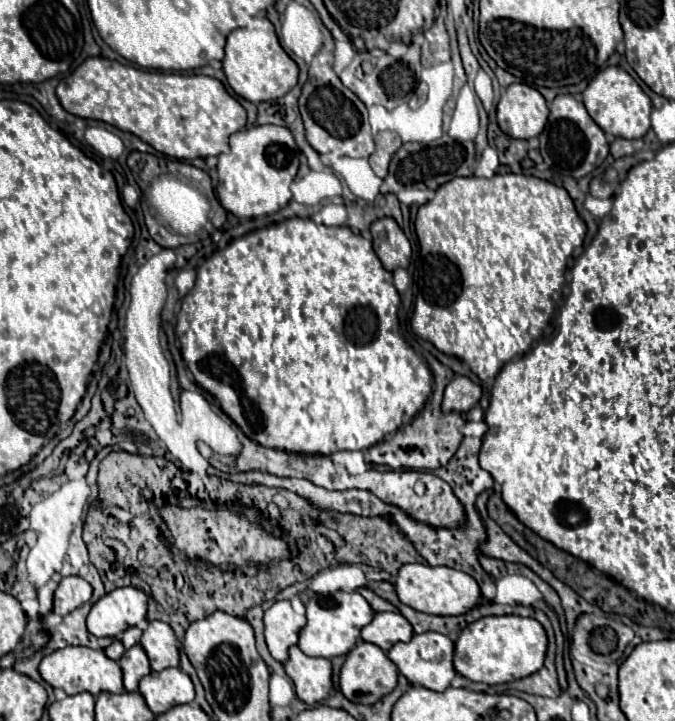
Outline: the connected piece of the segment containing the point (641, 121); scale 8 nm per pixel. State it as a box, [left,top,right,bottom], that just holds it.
[582,67,652,139]

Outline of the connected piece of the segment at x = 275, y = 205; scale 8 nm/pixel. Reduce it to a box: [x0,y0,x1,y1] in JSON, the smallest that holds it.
[216,125,298,219]

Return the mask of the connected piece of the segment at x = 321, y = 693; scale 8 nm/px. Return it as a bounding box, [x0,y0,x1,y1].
[284,645,332,705]

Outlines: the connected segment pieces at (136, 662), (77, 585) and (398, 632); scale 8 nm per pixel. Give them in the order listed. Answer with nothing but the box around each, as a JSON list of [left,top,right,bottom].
[[118,645,150,691],[54,577,92,615],[362,613,412,651]]

